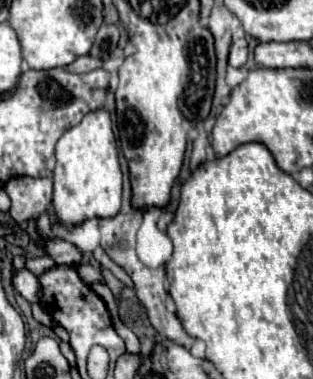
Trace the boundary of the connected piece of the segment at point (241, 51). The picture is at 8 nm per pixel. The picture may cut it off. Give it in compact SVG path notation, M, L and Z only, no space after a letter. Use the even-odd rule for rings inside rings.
M246 39L234 41L232 47L230 47L228 63L230 63L232 67L242 67L242 65L246 63L246 59L248 59L248 43L246 43Z

